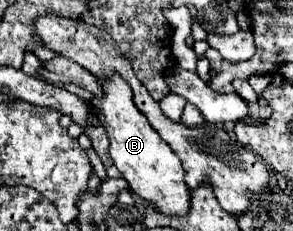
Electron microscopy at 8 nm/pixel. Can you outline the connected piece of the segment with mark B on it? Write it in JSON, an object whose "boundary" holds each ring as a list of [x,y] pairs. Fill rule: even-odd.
{"boundary":[[[112,74],[102,78],[102,98],[92,98],[92,106],[96,112],[106,118],[100,120],[110,138],[110,156],[114,166],[122,172],[132,192],[144,198],[148,204],[154,204],[164,214],[186,214],[188,210],[188,186],[184,182],[184,170],[180,158],[170,150],[162,138],[158,138],[156,130],[148,124],[146,116],[134,106],[134,98],[130,94],[130,86],[120,78],[120,74]]]}

